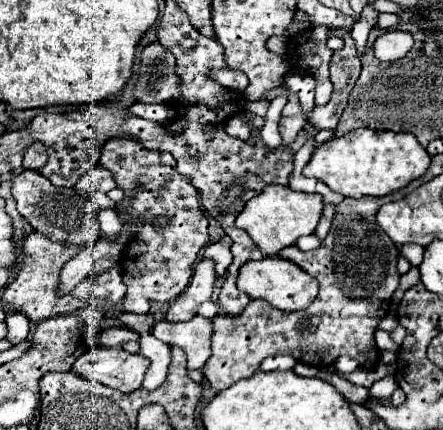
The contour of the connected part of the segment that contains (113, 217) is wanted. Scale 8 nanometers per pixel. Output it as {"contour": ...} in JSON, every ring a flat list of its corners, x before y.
{"contour":[[101,208,99,210,100,228,109,240,115,238,121,229,121,222,117,216,117,212,113,208]]}

